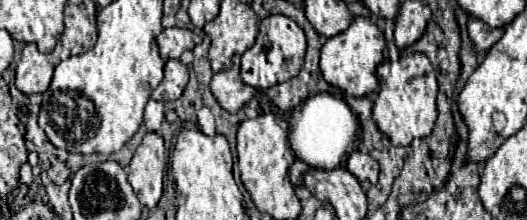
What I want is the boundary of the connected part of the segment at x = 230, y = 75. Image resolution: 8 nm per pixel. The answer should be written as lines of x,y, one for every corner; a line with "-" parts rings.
236,55
232,59
232,67
226,71
220,71
212,77
210,89
214,93
214,97
218,99
218,103
228,111
228,113
236,113
240,111
256,93
254,87
246,85
240,77
240,57

